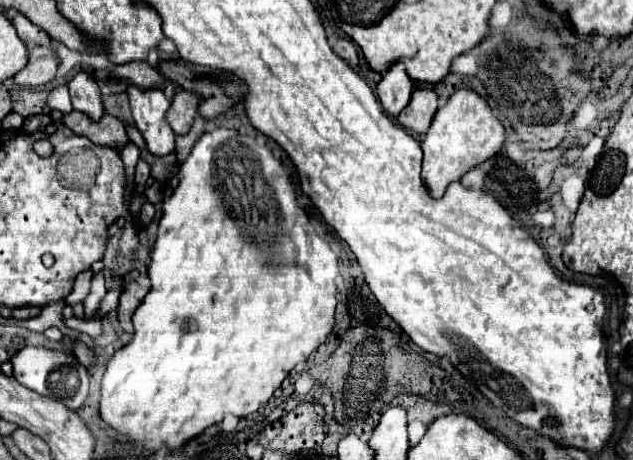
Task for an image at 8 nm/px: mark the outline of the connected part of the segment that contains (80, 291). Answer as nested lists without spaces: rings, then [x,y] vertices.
[[[86,270],[76,277],[72,292],[66,298],[68,305],[73,306],[84,301],[90,293],[92,276],[92,271]]]

